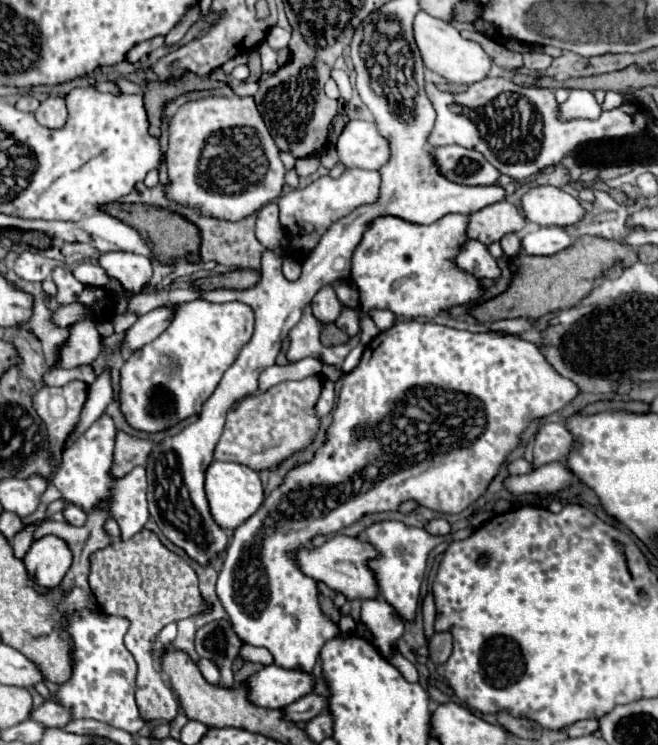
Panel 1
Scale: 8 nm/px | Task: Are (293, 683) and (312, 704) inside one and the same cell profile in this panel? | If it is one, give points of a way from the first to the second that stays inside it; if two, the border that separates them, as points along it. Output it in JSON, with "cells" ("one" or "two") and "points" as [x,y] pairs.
{"cells":"two","points":[[283,709],[287,705],[293,704],[296,700],[300,700],[300,698],[303,698],[304,696],[313,693]]}

